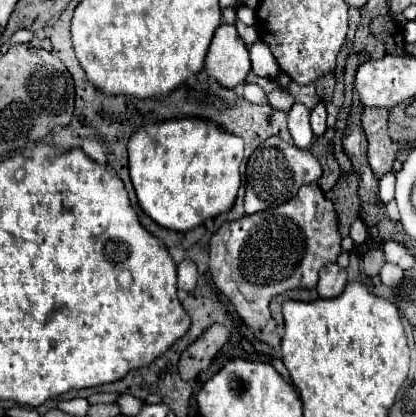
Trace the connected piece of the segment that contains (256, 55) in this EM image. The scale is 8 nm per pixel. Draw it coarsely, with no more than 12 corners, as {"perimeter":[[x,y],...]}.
{"perimeter":[[267,43],[251,45],[253,71],[259,77],[275,79],[277,61]]}

